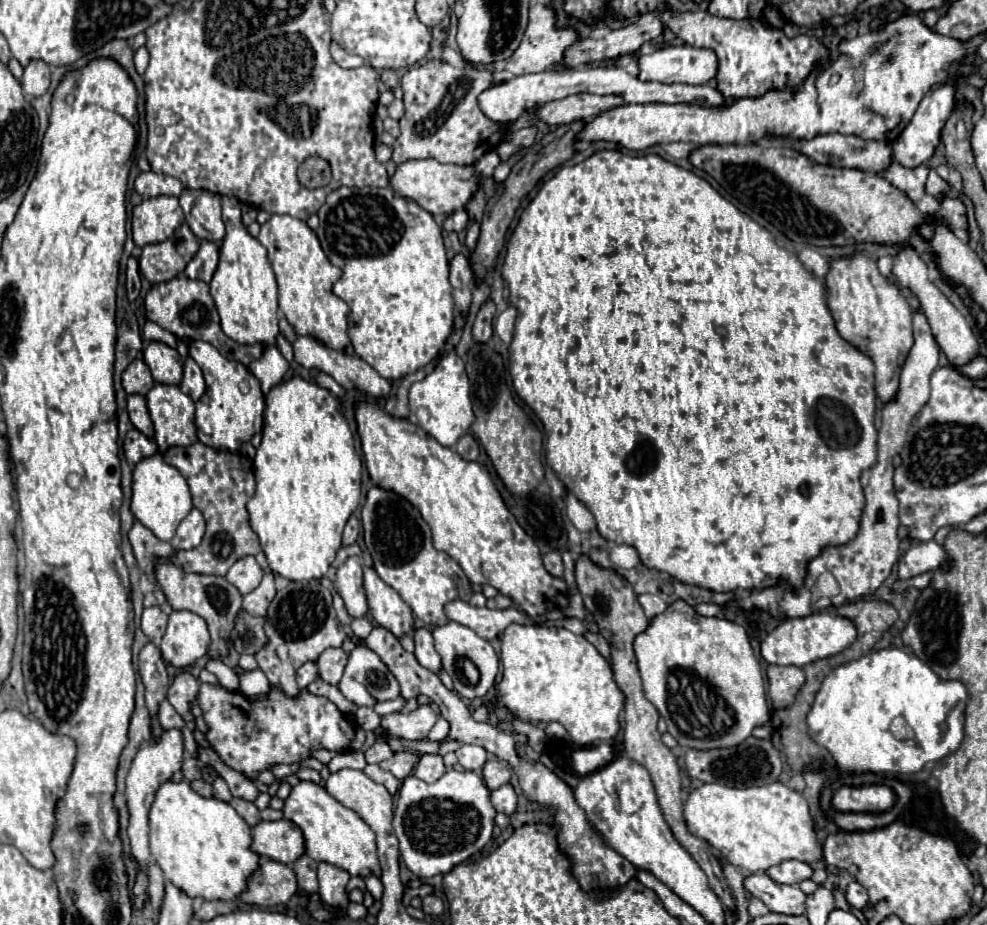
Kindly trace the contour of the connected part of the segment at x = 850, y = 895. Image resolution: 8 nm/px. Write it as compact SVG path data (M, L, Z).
M851 881L851 883L847 885L845 897L847 897L849 905L855 907L855 909L863 909L863 907L867 905L867 891L865 891L865 887L859 885L857 881Z

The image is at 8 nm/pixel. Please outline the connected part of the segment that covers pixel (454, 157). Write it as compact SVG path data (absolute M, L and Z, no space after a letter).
M429 59L425 63L417 63L409 67L409 71L401 79L403 87L403 103L405 103L405 117L401 123L401 135L397 137L393 145L393 161L405 163L411 159L437 159L439 163L455 163L455 165L473 165L477 159L481 159L487 151L493 151L499 141L503 141L505 131L509 125L493 123L487 119L481 109L477 107L477 95L493 85L491 71L485 67L467 67L457 69L449 63L443 63L441 59Z

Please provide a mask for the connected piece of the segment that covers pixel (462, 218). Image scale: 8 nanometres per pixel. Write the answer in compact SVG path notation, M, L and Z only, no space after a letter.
M463 208L448 216L444 221L444 228L450 232L460 232L466 228L469 222L467 211Z

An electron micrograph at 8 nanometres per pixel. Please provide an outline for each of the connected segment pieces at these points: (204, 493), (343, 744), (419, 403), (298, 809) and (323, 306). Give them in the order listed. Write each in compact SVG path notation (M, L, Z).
M199 441L189 447L171 447L165 451L163 457L169 465L177 467L181 475L187 479L193 505L205 515L207 521L203 541L195 549L177 551L173 555L173 563L187 573L225 575L237 559L245 555L257 555L261 551L261 545L257 533L249 525L249 513L245 507L255 491L255 477L251 463L237 453L217 451Z
M201 683L197 703L203 715L209 715L209 733L205 733L209 745L227 767L241 771L251 781L273 765L309 759L315 749L343 753L355 735L355 725L349 721L351 717L341 713L329 699L313 695L307 689L301 689L301 695L293 699L271 685L267 695L249 699L241 695L241 691L229 691L219 683Z
M451 351L445 355L437 367L423 379L411 385L409 389L409 421L429 435L433 435L441 445L453 447L461 435L465 435L475 419L471 397L469 397L469 379L461 357Z
M301 781L299 785L295 785L291 795L285 799L283 815L303 831L307 849L305 853L315 861L331 863L347 871L351 877L367 877L367 875L381 877L375 833L355 811L343 807L321 785L309 781Z
M271 215L271 219L261 225L257 239L269 251L269 259L279 283L279 309L287 317L293 331L297 335L311 335L315 339L321 339L321 343L325 343L327 347L343 351L349 345L349 305L331 291L333 283L341 277L341 269L331 265L317 241L317 235L301 219L289 215Z

